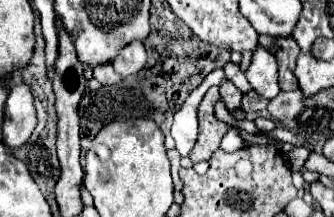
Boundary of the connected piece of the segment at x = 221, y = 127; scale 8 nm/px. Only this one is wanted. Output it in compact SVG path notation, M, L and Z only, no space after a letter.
M218 85L210 87L208 93L204 95L202 103L198 105L198 123L200 123L200 133L194 149L190 151L190 159L194 163L198 161L208 161L210 155L220 147L220 141L224 133L228 131L228 123L222 123L214 117L214 103L220 101L218 97Z

